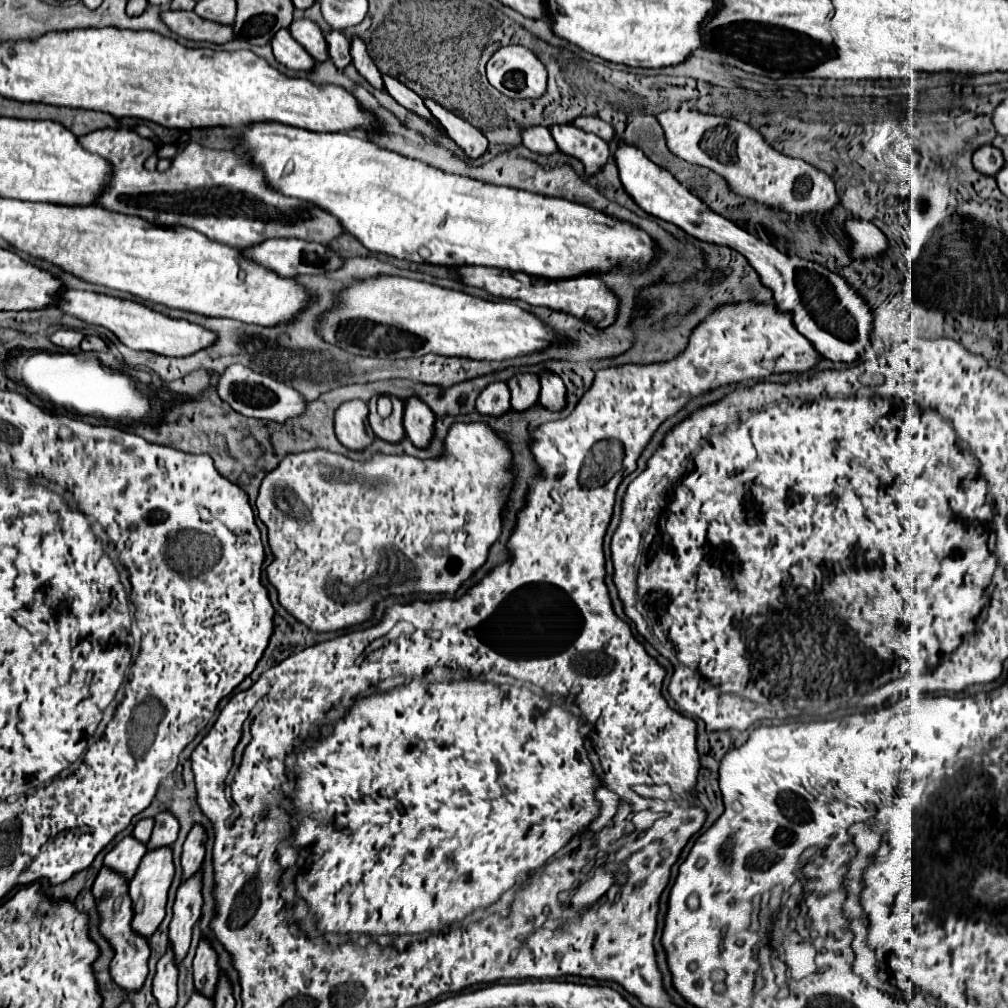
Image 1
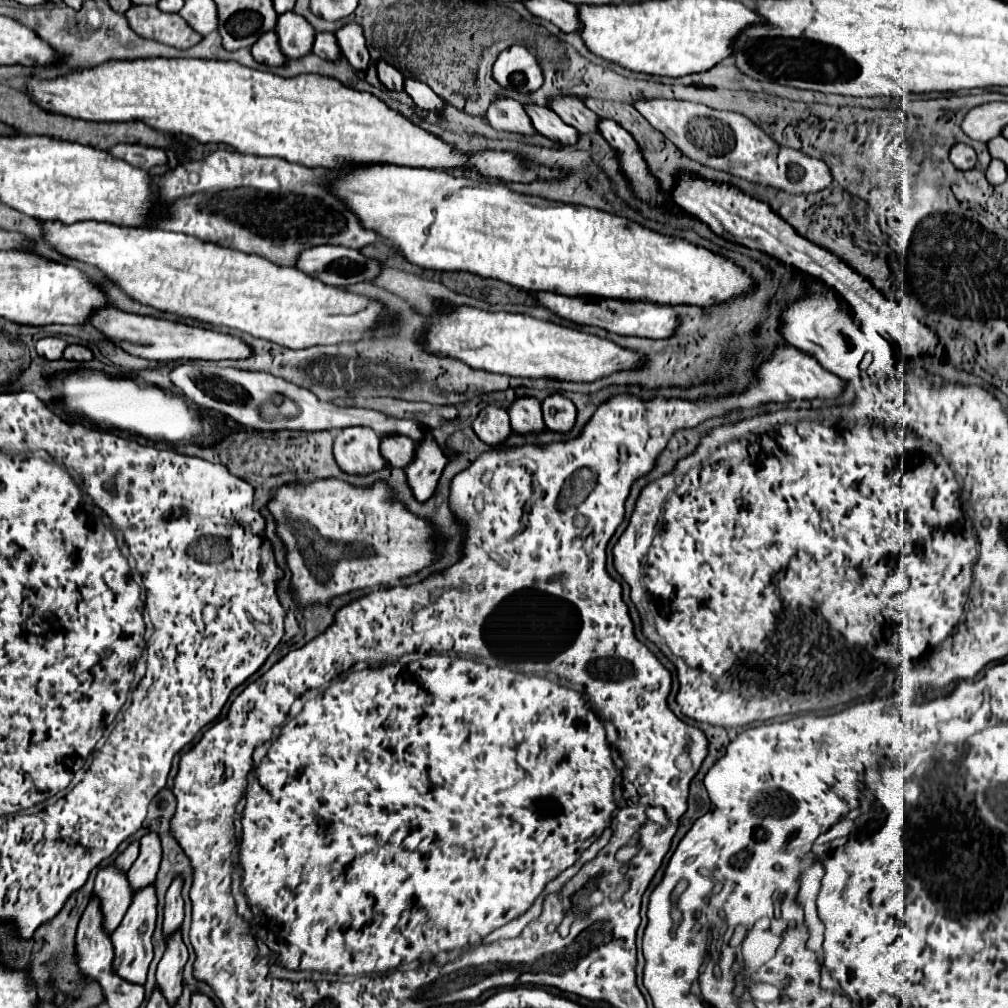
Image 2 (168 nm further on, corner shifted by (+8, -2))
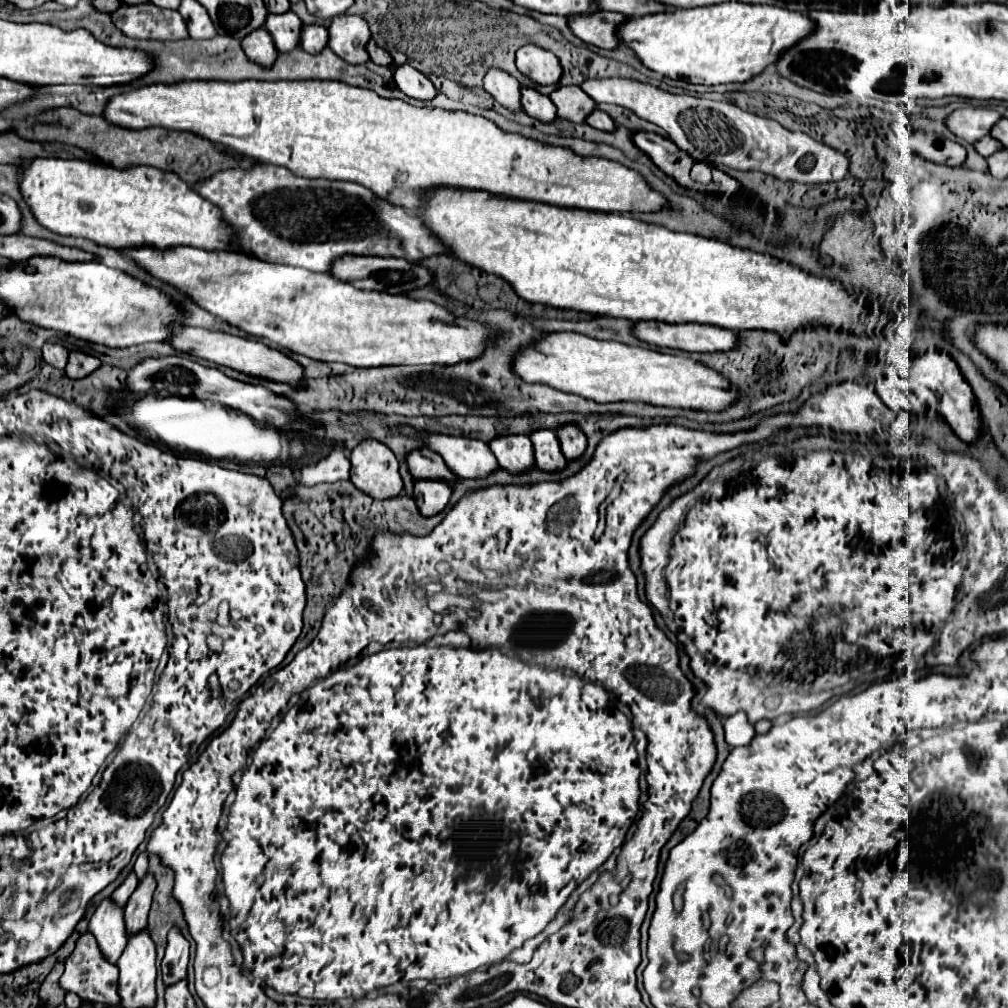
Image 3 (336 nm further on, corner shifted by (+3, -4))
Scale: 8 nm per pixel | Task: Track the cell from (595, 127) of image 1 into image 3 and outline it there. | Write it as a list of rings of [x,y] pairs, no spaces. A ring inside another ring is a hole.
[[[559,87],[549,95],[549,99],[557,107],[557,117],[563,117],[577,125],[585,123],[587,115],[597,109],[595,101],[587,93],[583,93],[581,87]]]

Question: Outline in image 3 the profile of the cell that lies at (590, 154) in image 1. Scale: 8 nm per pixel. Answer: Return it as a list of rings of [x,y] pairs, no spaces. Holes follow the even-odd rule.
[[[521,87],[521,93],[523,93],[523,109],[529,117],[535,117],[537,121],[543,123],[555,121],[555,105],[551,103],[549,97],[529,87]]]

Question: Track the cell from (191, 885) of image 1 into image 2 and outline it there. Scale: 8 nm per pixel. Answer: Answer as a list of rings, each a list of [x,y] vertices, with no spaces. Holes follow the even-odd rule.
[[[174,935],[174,939],[170,939],[170,943],[166,945],[166,953],[156,971],[156,985],[170,1007],[174,1007],[182,995],[182,969],[186,961],[188,949],[182,943],[182,937]]]

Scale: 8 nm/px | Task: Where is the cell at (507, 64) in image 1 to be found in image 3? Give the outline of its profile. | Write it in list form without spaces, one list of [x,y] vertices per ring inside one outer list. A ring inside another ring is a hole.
[[[523,45],[515,59],[517,69],[539,85],[555,85],[561,77],[559,59],[537,45]]]

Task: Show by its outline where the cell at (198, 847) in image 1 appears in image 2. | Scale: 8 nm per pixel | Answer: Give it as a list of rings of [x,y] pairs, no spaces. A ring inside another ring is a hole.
[[[174,879],[174,883],[170,885],[170,889],[166,893],[164,925],[162,925],[164,939],[168,939],[172,933],[176,933],[184,919],[184,901],[180,897],[180,889],[182,889],[182,879]]]

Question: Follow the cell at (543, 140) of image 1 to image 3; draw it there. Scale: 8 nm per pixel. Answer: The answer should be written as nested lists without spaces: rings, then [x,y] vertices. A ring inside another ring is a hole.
[[[491,69],[485,79],[483,79],[483,89],[505,109],[511,113],[519,113],[521,107],[521,85],[517,83],[515,77],[507,75],[501,69]]]

